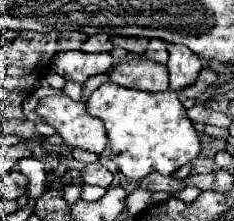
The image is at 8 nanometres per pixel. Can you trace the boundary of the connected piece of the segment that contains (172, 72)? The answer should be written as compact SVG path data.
M167 44L169 48L169 60L167 60L167 70L169 70L169 86L171 90L179 92L181 88L189 86L195 82L199 70L203 68L203 62L199 56L191 56L189 48L177 46L177 44Z

